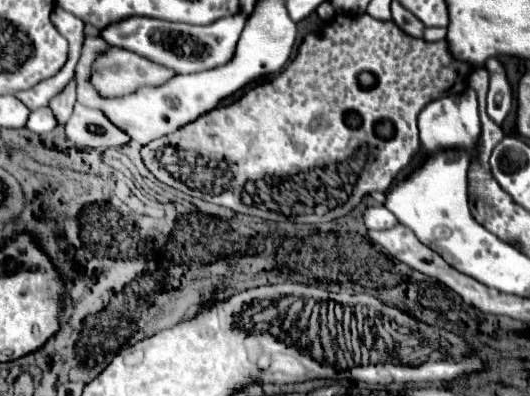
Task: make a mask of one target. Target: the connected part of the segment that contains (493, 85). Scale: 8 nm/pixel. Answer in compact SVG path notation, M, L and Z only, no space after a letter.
M489 58L485 62L489 72L489 92L487 92L487 114L493 122L501 124L511 110L511 84L507 80L505 68L497 58Z

